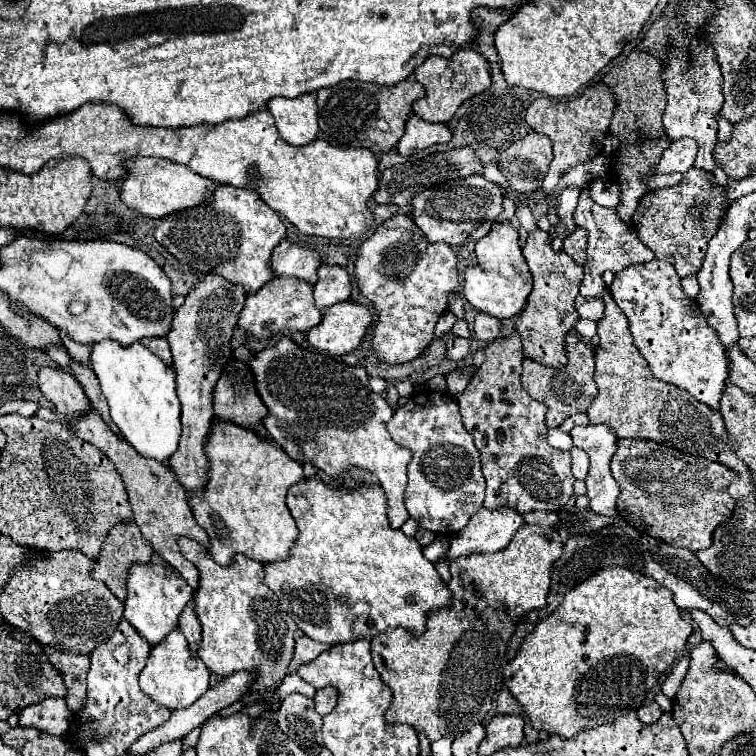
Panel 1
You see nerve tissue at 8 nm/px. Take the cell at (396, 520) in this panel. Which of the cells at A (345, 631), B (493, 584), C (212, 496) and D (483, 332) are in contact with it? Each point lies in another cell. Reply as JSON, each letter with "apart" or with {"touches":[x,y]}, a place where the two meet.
{"A":{"touches":[386,509]},"B":"apart","C":{"touches":[286,452]},"D":"apart"}

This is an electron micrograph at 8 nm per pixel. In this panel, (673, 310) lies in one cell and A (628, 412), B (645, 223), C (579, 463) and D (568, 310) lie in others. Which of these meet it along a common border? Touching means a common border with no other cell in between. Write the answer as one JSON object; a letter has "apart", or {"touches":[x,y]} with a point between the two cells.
{"A":{"touches":[647,360]},"B":{"touches":[671,265]},"C":"apart","D":"apart"}

